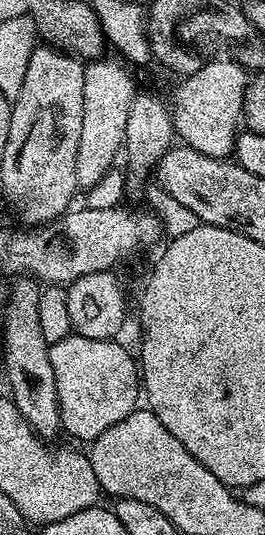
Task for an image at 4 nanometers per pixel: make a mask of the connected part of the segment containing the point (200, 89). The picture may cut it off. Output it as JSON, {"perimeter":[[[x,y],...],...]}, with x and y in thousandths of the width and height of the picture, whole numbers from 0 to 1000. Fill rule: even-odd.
{"perimeter":[[[800,108],[728,140],[687,144],[672,151],[660,174],[638,179],[638,200],[664,256],[702,275],[758,288],[789,288],[789,295],[853,299],[887,282],[940,135],[898,110],[826,110]]]}

